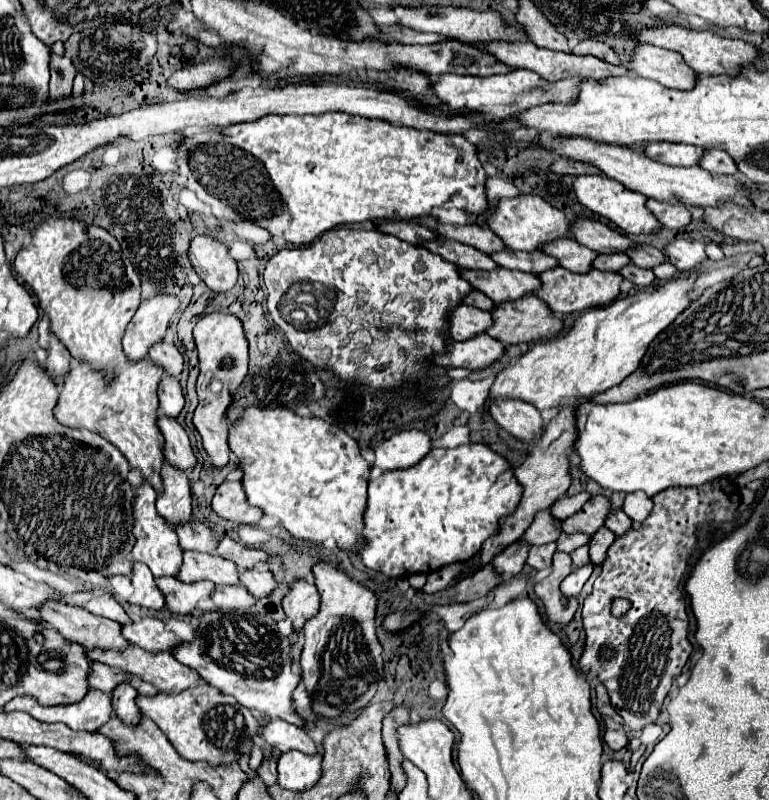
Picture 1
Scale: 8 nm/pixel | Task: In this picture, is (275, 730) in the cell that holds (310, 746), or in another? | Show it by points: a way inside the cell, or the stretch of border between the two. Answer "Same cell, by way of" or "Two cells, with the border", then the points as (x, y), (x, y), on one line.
Same cell, by way of (305, 746)

